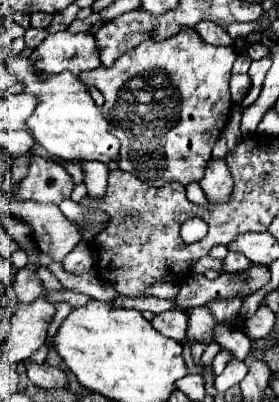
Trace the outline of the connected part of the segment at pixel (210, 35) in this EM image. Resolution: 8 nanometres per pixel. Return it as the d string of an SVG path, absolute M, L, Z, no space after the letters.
M200 21L194 27L194 33L198 33L198 37L202 37L202 41L210 43L210 45L234 45L234 39L216 23L212 21Z

